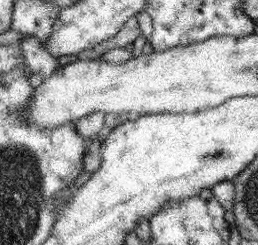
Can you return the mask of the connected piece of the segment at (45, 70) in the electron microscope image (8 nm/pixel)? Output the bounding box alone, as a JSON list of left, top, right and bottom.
[19,36,61,79]

